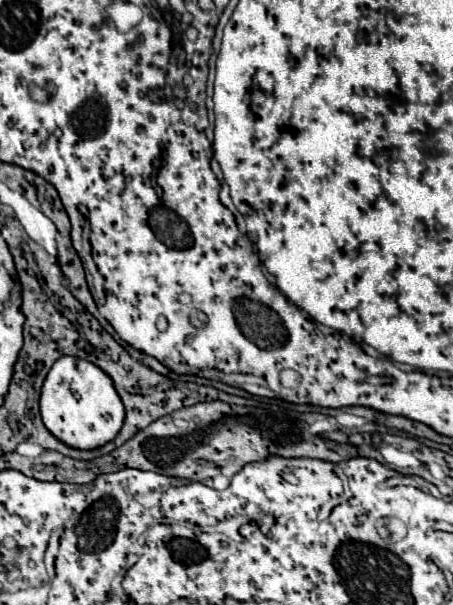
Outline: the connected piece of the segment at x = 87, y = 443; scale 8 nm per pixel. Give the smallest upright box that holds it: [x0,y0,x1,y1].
[41,356,125,450]

